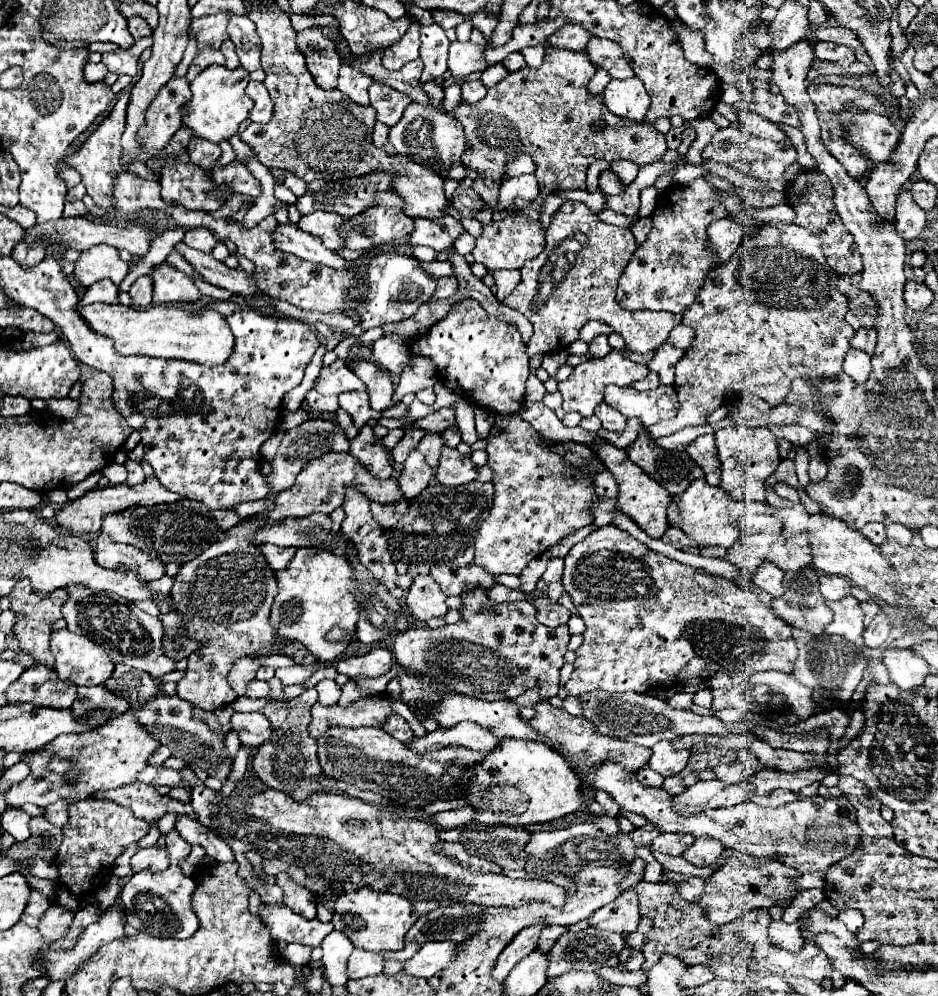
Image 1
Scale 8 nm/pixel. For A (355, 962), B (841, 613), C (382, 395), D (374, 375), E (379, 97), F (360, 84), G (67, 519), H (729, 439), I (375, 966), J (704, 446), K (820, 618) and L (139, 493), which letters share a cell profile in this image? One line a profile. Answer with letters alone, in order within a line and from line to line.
A I
B
C D
E
F
G L
H
J
K

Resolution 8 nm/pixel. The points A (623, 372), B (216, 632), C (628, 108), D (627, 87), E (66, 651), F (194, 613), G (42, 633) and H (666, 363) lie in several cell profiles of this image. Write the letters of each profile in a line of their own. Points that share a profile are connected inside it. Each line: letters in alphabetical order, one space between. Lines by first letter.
A
B F
C D
E
G
H

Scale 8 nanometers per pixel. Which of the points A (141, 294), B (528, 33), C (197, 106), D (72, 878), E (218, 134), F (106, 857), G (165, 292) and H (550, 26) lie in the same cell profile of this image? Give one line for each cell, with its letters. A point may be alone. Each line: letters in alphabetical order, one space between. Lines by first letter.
A
B H
C E
D F
G

